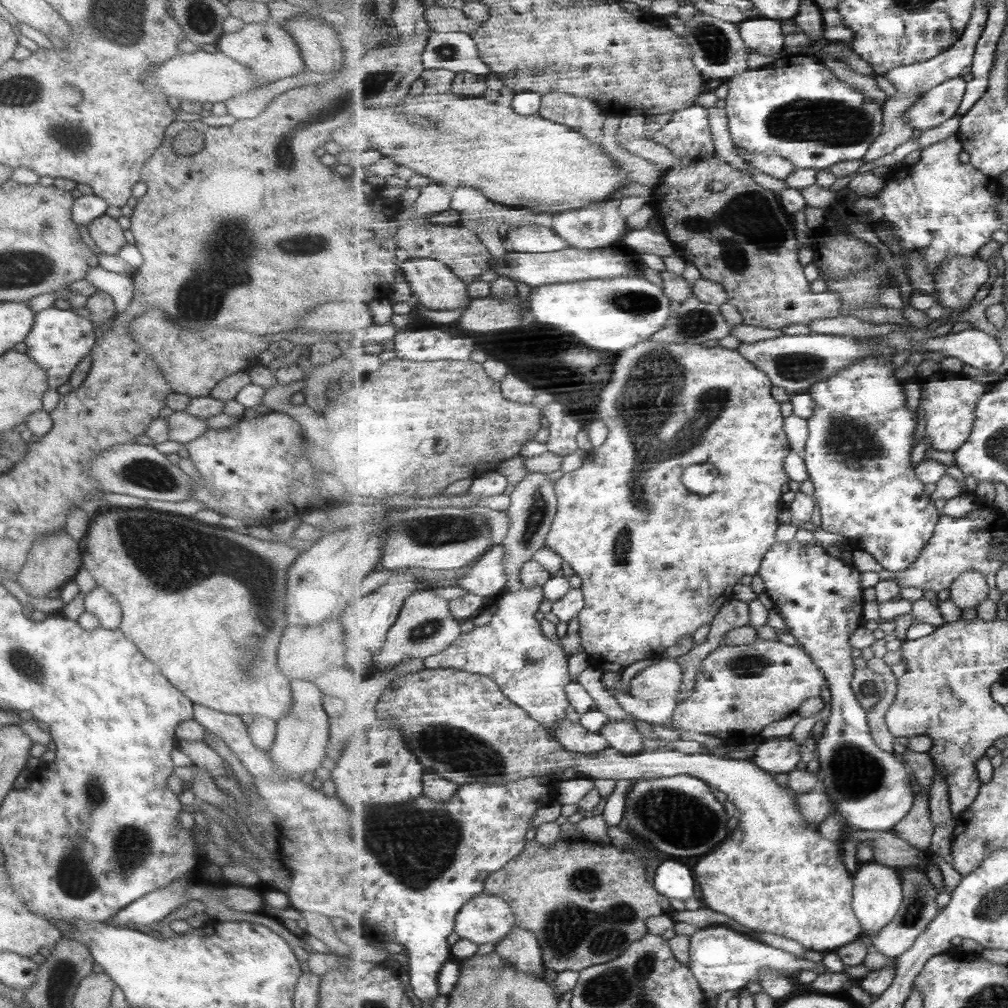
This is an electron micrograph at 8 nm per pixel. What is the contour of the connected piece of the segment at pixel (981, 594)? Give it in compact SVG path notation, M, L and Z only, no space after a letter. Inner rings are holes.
M968 569L953 584L950 598L961 610L966 608L977 610L978 606L990 596L990 590L992 588L988 586L988 578L981 570Z

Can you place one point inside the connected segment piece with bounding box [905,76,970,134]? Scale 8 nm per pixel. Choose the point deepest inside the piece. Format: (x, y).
(942, 103)

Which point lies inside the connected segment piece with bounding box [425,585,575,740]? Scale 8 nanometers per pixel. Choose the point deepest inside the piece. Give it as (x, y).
(500, 650)

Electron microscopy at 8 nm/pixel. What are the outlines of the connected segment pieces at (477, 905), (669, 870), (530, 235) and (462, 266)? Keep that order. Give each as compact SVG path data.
M482 895L462 909L458 915L456 933L462 939L498 946L517 925L518 916L506 900Z
M666 857L655 876L655 886L660 894L685 902L696 894L697 878L692 868L677 858Z
M536 224L519 226L510 231L505 240L505 245L509 252L523 253L554 252L572 247L572 243L560 236L554 228Z
M412 221L400 225L396 235L397 246L411 254L411 258L433 258L444 262L453 268L453 272L471 284L477 277L492 270L490 258L493 257L486 243L474 229L461 223L446 224L446 222Z

